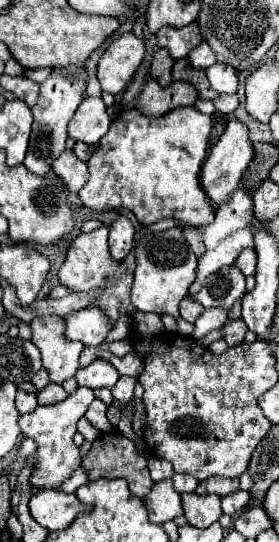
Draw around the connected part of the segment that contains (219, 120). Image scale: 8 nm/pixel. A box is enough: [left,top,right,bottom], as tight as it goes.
[210,113,228,145]

